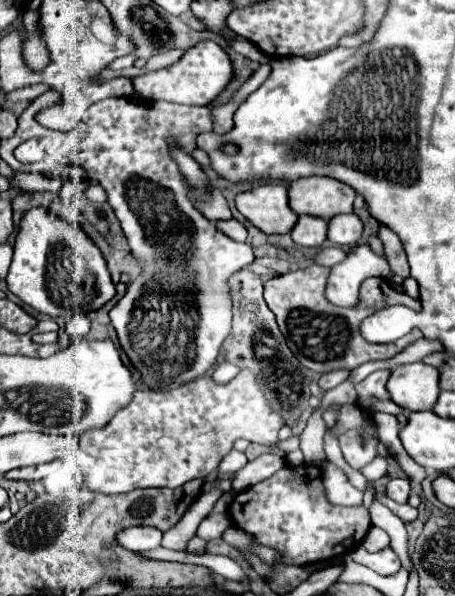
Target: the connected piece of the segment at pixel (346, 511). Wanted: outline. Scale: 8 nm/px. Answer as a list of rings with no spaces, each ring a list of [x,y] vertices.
[[[307,463],[287,465],[269,479],[239,493],[229,505],[229,513],[235,527],[249,535],[253,545],[275,549],[283,565],[307,565],[339,557],[361,545],[371,527],[365,505],[331,505],[325,497],[321,469]]]

